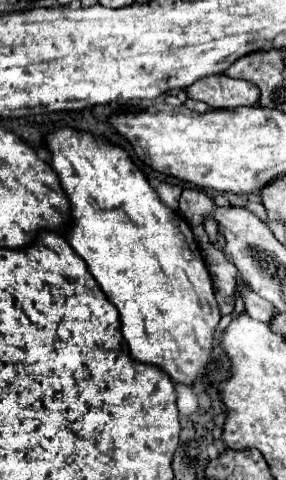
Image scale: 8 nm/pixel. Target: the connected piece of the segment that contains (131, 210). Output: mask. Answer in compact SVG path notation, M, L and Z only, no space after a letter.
M58 128L50 132L44 144L50 154L50 166L58 174L70 200L72 224L62 228L62 236L82 256L102 292L118 308L122 336L128 342L130 356L160 366L174 382L192 384L198 376L204 376L206 370L214 368L210 352L220 312L214 300L210 272L204 260L200 260L190 224L160 200L144 172L118 144L74 128Z

